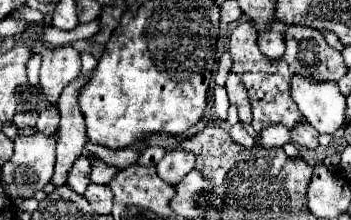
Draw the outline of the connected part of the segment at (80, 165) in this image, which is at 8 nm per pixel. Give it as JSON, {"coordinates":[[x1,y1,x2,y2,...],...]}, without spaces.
{"coordinates":[[80,157,72,169,70,169,70,175,68,175,68,187,74,189,76,193,84,195,86,187,90,185,90,171,92,171,92,165,86,157]]}

